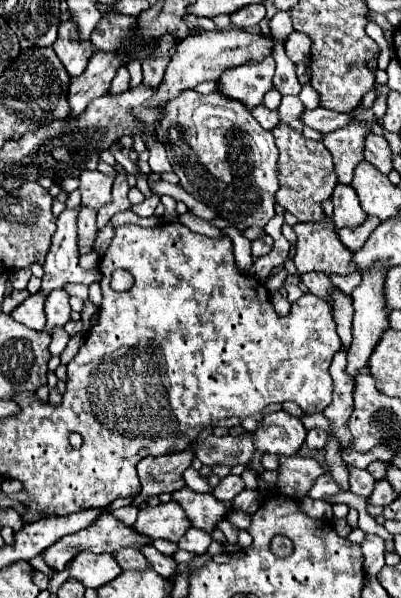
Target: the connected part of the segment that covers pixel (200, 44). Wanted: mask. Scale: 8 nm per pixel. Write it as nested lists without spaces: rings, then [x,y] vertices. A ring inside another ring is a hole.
[[[240,29],[230,31],[204,31],[194,37],[186,37],[186,41],[178,43],[174,49],[174,55],[166,67],[164,79],[158,85],[154,97],[150,97],[150,105],[162,105],[164,101],[170,101],[178,97],[184,89],[194,89],[202,81],[218,81],[220,75],[236,65],[248,63],[248,61],[260,61],[266,53],[272,51],[272,37],[246,33]]]

